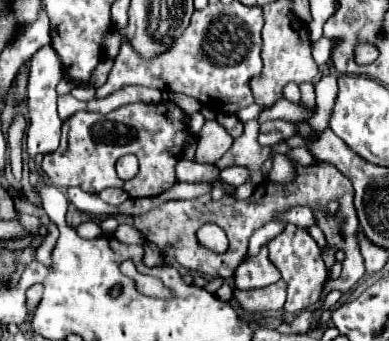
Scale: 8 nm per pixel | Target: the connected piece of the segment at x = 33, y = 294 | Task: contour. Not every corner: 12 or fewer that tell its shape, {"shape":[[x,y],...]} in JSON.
{"shape":[[35,284],[27,291],[27,308],[34,311],[42,297],[43,286]]}

